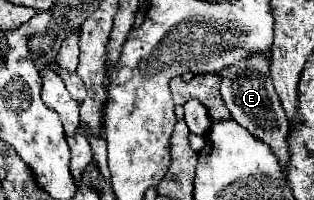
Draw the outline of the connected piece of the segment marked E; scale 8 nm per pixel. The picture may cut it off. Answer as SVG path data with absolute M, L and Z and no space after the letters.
M254 56L248 60L236 62L234 66L220 72L220 80L222 80L220 90L222 90L222 98L224 98L226 106L230 108L232 120L236 120L250 134L254 134L256 138L266 142L270 146L270 150L274 150L280 170L286 178L286 170L288 170L288 162L290 162L290 152L288 152L290 126L288 126L286 114L282 110L282 104L278 100L278 94L272 86L268 66L270 66L270 60L266 56Z

